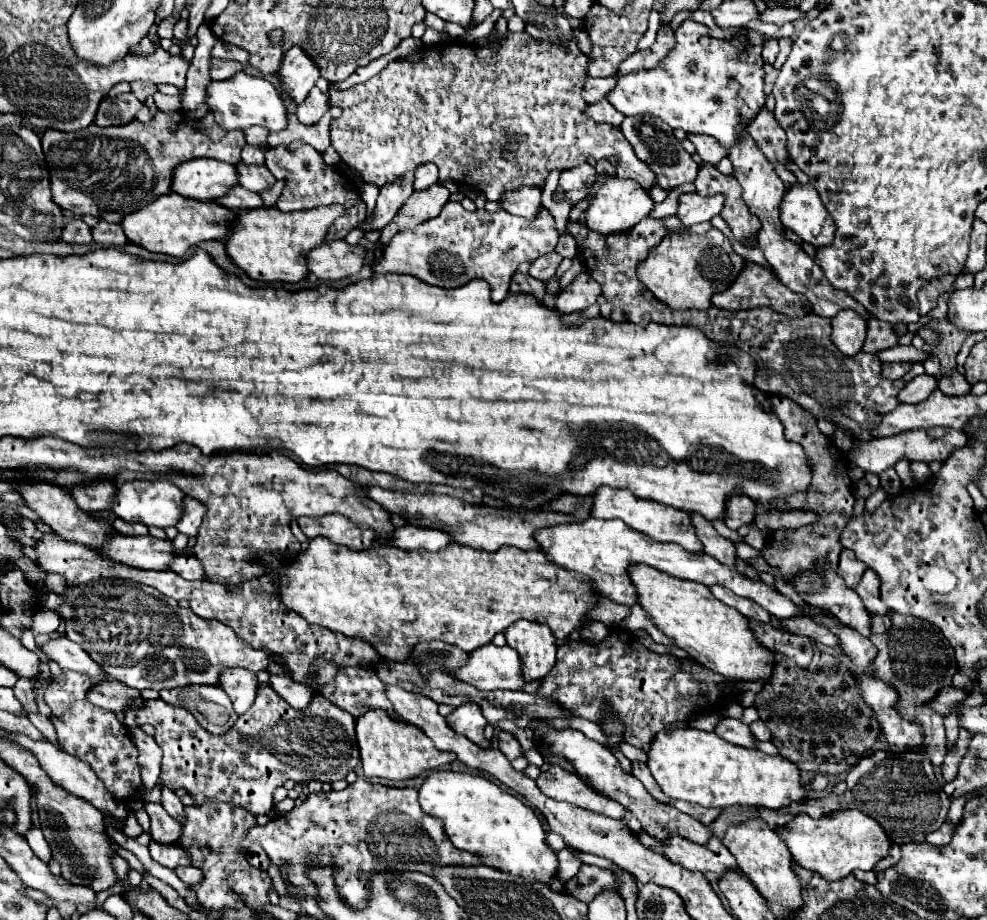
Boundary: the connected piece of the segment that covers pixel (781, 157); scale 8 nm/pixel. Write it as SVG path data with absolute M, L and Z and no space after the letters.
M762 108L758 116L748 126L750 138L756 142L756 146L764 152L768 162L772 164L790 164L788 150L786 150L786 136L784 130L776 124L774 114Z

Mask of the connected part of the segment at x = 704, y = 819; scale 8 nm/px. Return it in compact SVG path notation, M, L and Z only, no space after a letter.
M674 800L672 802L674 808L678 808L680 812L688 812L694 820L702 822L702 824L710 824L714 822L714 818L720 814L720 808L700 808L698 804L688 804L688 802L680 802L680 800Z

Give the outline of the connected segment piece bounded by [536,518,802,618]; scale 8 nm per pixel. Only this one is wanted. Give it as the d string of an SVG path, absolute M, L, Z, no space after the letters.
M588 518L580 524L562 524L556 528L544 528L540 532L536 532L536 540L542 546L548 560L552 560L554 564L558 564L562 568L590 576L596 590L600 592L600 596L604 596L612 602L618 602L618 604L626 604L626 606L636 604L638 592L628 576L628 568L636 566L636 564L646 564L646 566L662 570L666 574L672 574L676 578L700 582L708 588L714 584L730 588L734 594L760 604L766 612L770 612L776 618L802 616L802 610L788 596L780 594L776 588L772 588L760 580L750 580L748 576L740 574L736 568L728 568L728 566L720 564L718 560L714 560L712 556L706 556L702 552L688 552L680 544L656 542L656 540L648 538L646 534L632 530L622 520Z

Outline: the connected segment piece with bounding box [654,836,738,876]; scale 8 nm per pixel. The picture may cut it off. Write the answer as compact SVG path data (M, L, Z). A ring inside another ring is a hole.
M668 836L664 840L664 848L654 848L654 852L692 872L716 872L722 876L728 868L738 868L728 848L716 836L710 836L706 844L696 844L680 836Z

